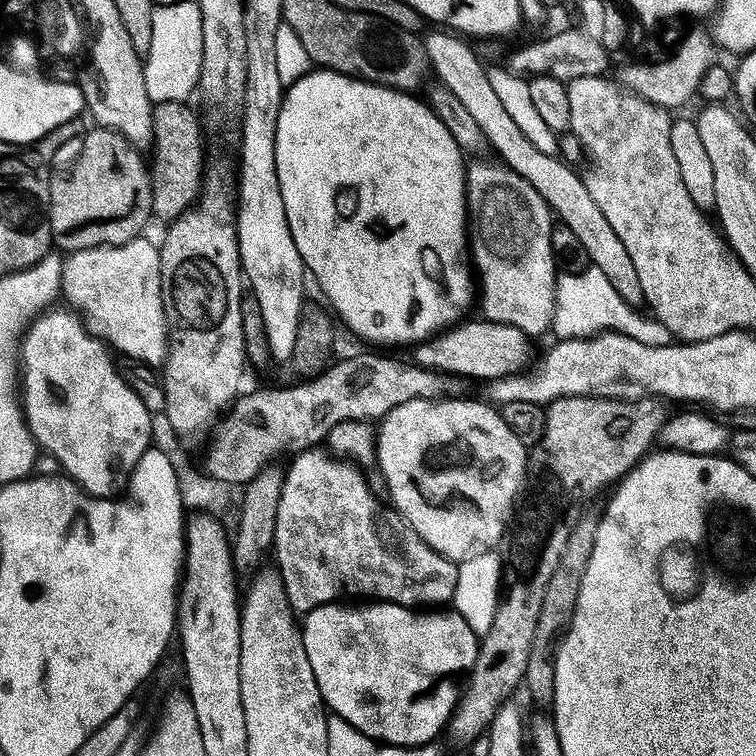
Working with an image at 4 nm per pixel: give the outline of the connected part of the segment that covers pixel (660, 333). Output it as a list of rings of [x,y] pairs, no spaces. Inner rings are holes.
[[[561,271],[556,277],[556,305],[552,311],[551,331],[557,337],[573,340],[576,336],[594,336],[601,332],[617,332],[646,342],[646,346],[666,346],[673,343],[672,332],[660,320],[651,315],[642,316],[633,305],[624,301],[610,286],[610,278],[600,276],[600,288],[592,288],[592,280],[587,271],[570,273]]]

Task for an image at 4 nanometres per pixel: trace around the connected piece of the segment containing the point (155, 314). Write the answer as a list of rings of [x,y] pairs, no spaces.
[[[137,238],[125,244],[98,246],[77,252],[69,252],[63,257],[62,282],[60,291],[67,307],[77,313],[88,331],[103,340],[109,348],[120,352],[132,362],[149,366],[163,365],[168,355],[168,319],[164,313],[162,294],[162,274],[160,273],[160,250],[155,243]]]

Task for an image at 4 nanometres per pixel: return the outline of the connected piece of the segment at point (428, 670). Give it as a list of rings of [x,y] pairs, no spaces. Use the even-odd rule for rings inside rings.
[[[340,602],[323,604],[307,613],[302,620],[304,645],[306,646],[306,658],[310,658],[310,670],[314,670],[314,678],[318,682],[318,690],[322,694],[325,705],[335,715],[341,716],[350,726],[354,726],[362,734],[366,734],[372,740],[378,740],[385,744],[399,744],[402,748],[414,748],[421,744],[431,744],[448,727],[448,719],[456,709],[462,691],[462,680],[465,674],[471,672],[476,664],[478,651],[478,636],[472,632],[470,626],[455,610],[416,610],[404,607],[403,604],[389,604],[387,602],[364,602],[361,608],[343,608]]]

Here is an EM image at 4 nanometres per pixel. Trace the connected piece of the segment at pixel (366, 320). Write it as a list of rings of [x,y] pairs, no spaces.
[[[322,68],[309,70],[293,84],[287,85],[278,114],[276,173],[282,202],[286,202],[286,222],[290,226],[294,246],[298,246],[298,254],[311,279],[312,276],[316,279],[317,286],[332,303],[331,311],[344,319],[345,326],[354,335],[372,344],[415,346],[421,340],[455,325],[465,315],[463,312],[474,304],[474,272],[470,267],[468,250],[468,203],[464,197],[466,156],[427,103],[414,97],[412,92],[399,92],[397,88],[371,84],[369,80],[355,80],[353,76],[343,76],[340,72]]]

